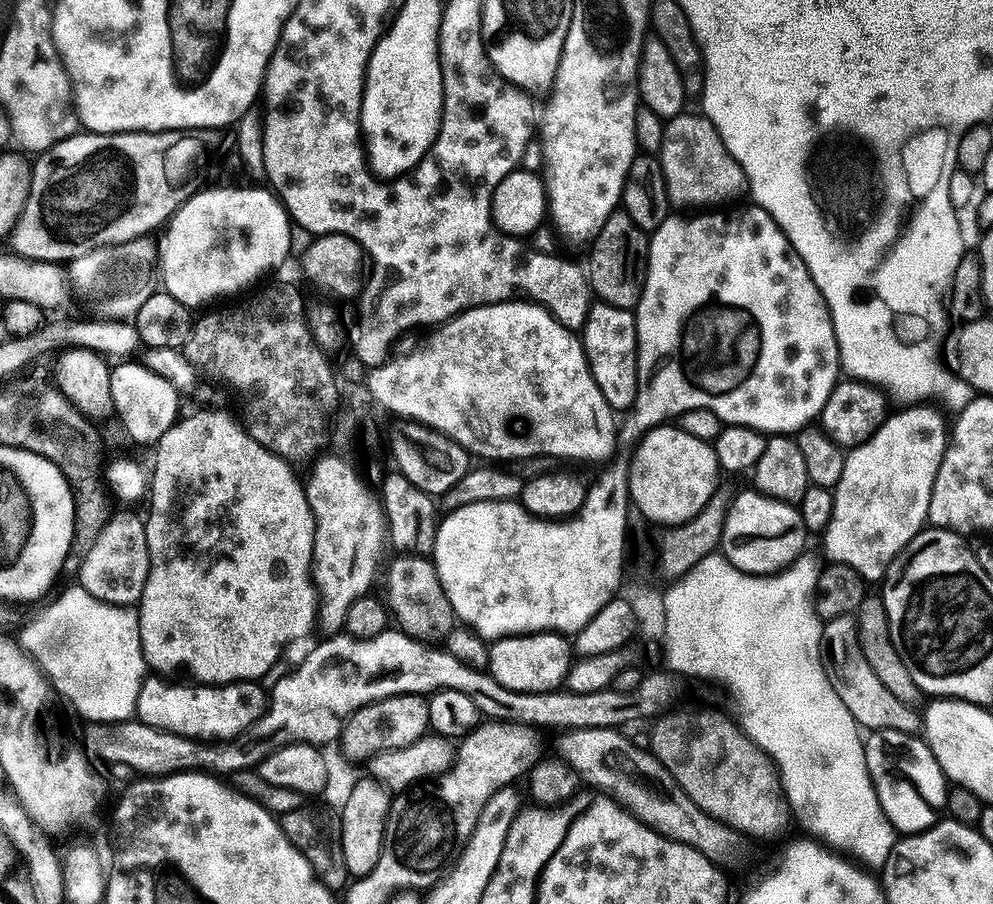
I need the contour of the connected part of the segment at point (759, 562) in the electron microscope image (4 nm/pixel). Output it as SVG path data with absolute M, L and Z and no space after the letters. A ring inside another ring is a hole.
M749 490L731 497L722 526L719 551L738 570L755 576L771 576L773 572L784 571L802 555L805 551L804 536L806 529L799 507Z

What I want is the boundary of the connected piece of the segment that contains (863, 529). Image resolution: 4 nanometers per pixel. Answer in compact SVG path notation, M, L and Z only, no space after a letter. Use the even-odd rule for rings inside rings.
M908 406L903 409L905 412L893 411L870 439L845 455L842 478L838 478L834 489L834 514L822 533L824 552L831 563L845 564L865 582L883 581L888 563L919 534L928 519L934 478L950 439L949 421L944 421L938 409L928 407L932 406Z

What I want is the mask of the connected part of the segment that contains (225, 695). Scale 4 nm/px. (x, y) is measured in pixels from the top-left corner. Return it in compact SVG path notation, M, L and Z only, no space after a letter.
M156 674L145 679L138 691L135 719L146 726L159 728L161 732L189 736L191 740L219 742L239 737L241 732L251 729L266 707L265 689L263 692L259 683L250 680L219 686L197 683L196 688L188 684L167 684L164 680L167 679Z

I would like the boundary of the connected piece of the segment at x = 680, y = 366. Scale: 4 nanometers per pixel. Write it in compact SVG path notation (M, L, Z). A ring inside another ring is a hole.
M748 202L745 208L733 207L733 212L724 210L708 210L703 214L672 214L669 215L667 220L662 222L662 226L658 226L655 232L651 233L648 242L648 273L646 274L646 282L644 283L644 289L640 295L640 301L636 303L634 309L636 313L636 357L638 358L638 390L636 391L636 397L632 403L632 407L627 409L625 418L623 417L622 423L618 428L618 440L621 445L629 444L629 446L635 446L639 444L640 440L646 435L652 428L659 428L667 425L669 422L675 421L679 417L681 412L689 412L690 410L698 410L699 408L705 408L710 410L714 414L718 414L718 418L725 425L741 424L747 428L754 428L758 432L765 434L796 434L800 429L809 427L819 417L820 412L826 406L826 398L830 398L830 394L836 388L838 381L842 376L842 369L840 367L840 347L836 341L836 335L834 334L834 322L832 321L832 315L828 309L828 303L826 298L822 298L822 294L818 290L818 286L814 282L814 278L810 274L810 270L806 266L806 262L801 256L794 250L794 246L786 238L784 231L778 226L778 222L774 222L774 218L770 218L770 214L766 209L761 208L759 204L755 202Z

